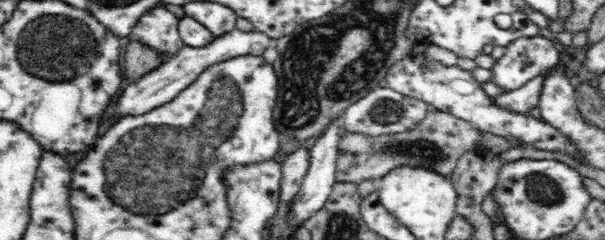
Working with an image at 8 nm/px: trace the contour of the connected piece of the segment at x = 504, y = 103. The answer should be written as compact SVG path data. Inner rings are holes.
M557 63L552 68L549 68L547 72L541 73L538 77L531 79L531 81L523 85L520 89L492 97L492 101L501 109L527 114L529 109L533 109L533 107L539 105L539 97L543 92L544 82L556 69L562 68L563 66Z

